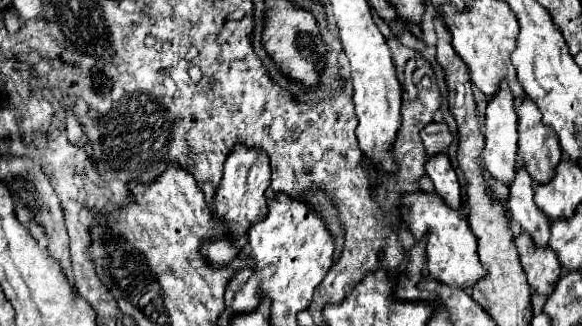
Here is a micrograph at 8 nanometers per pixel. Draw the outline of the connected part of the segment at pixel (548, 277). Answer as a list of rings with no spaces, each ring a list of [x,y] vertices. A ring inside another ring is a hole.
[[[526,232],[516,236],[514,244],[520,252],[520,262],[526,272],[530,288],[542,296],[550,296],[554,292],[554,286],[562,272],[562,266],[558,262],[558,256],[554,254],[554,250],[550,250],[550,248],[542,250],[542,248],[534,246],[534,240]]]

